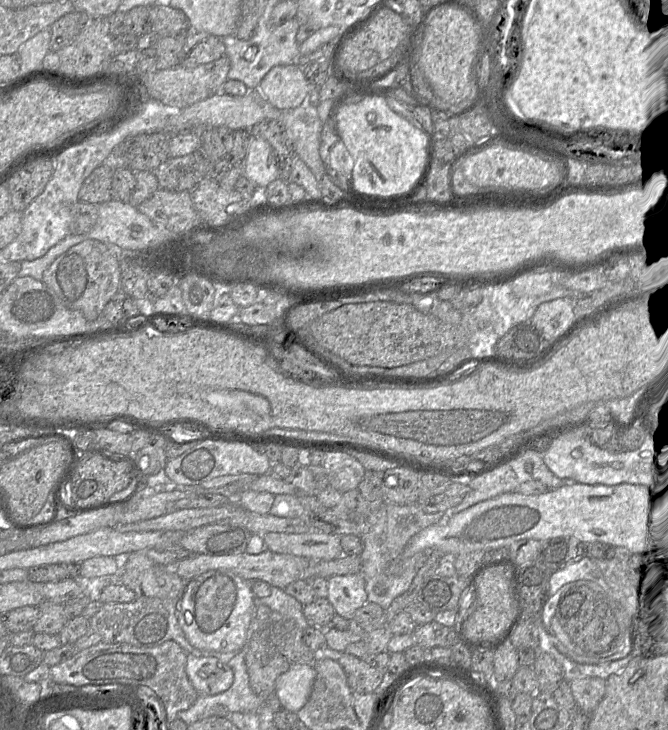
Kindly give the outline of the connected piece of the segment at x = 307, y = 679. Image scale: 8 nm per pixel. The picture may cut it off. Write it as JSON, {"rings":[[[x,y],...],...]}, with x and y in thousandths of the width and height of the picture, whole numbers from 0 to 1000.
{"rings":[[[445,910],[421,923],[412,936],[412,952],[427,973],[445,977],[460,963],[473,929],[469,911]]]}

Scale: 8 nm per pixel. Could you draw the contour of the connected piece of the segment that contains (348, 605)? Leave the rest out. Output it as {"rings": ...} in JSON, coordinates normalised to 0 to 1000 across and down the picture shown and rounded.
{"rings":[[[537,785],[497,789],[491,795],[491,822],[501,840],[528,849],[534,834],[551,825],[548,799]]]}

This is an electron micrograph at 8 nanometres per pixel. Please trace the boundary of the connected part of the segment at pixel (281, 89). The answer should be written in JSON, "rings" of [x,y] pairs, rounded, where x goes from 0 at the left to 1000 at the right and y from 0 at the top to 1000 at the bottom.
{"rings":[[[445,86],[406,93],[388,115],[388,125],[416,149],[437,149],[458,141],[466,115]]]}

